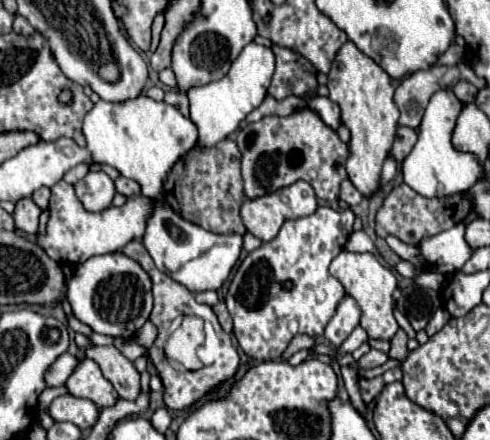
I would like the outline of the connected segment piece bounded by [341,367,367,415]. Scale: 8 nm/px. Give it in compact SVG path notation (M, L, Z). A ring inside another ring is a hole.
M341 367L341 375L343 375L343 381L345 381L345 387L347 387L347 393L349 393L349 399L353 403L353 407L365 415L367 413L367 407L359 395L359 389L357 389L357 381L359 381L359 375L357 375L357 369L355 367Z

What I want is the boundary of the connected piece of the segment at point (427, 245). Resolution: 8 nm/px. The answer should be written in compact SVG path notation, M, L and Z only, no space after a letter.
M457 223L447 231L441 231L433 237L425 237L419 243L421 255L427 261L427 269L441 275L451 275L461 271L465 261L473 255L473 249L463 237L465 223Z

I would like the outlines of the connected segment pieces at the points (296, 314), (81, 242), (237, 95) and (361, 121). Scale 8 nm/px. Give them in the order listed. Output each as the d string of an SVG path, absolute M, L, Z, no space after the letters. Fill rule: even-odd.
M319 207L313 215L285 221L279 235L273 241L263 243L259 249L251 251L245 261L239 265L231 285L229 293L225 297L229 315L233 319L233 333L239 341L239 347L257 361L269 361L269 359L279 359L283 355L283 349L289 345L293 335L305 333L313 339L319 339L323 335L323 329L327 321L333 317L335 307L343 299L345 291L343 285L327 271L329 263L333 257L337 257L345 243L347 237L353 231L355 223L355 213L351 209L345 211L335 211L329 207Z
M59 181L57 185L51 187L51 201L49 201L51 219L47 223L47 235L39 239L39 245L57 263L81 265L93 255L115 253L123 249L129 241L141 239L147 213L151 213L151 199L143 195L135 199L127 199L123 207L107 207L101 213L89 213L75 197L73 185Z
M249 43L241 55L233 61L229 73L213 83L191 87L187 91L189 103L191 103L191 121L199 129L199 141L197 145L215 145L215 141L225 139L231 135L239 123L263 103L267 95L267 87L271 83L271 75L275 69L275 55L269 47Z
M347 41L329 71L329 99L335 101L341 107L341 121L343 125L351 131L351 141L349 141L349 149L351 149L351 157L347 159L347 173L349 179L353 181L353 185L365 195L373 195L379 189L379 173L381 173L381 165L389 155L389 149L393 145L395 139L395 131L397 131L397 119L399 119L399 109L395 105L395 87L391 85L391 77L387 71L383 71L371 57L367 57L365 53L361 53L351 41Z

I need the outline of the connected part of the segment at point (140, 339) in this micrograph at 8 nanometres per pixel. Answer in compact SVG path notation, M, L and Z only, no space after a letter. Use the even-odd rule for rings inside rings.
M147 321L147 323L143 325L143 329L139 329L139 333L135 335L135 341L137 341L139 345L147 347L147 349L155 343L155 339L157 339L157 329L155 329L155 325L153 325L151 321Z

